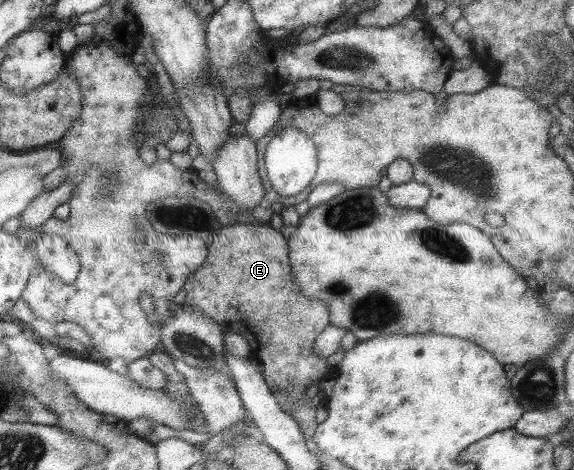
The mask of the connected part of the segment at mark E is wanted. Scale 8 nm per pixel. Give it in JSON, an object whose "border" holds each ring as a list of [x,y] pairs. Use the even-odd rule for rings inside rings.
{"border":[[[241,221],[231,226],[222,226],[208,245],[208,255],[203,265],[194,269],[185,279],[183,288],[186,291],[185,304],[204,317],[213,319],[224,333],[238,333],[245,337],[256,353],[260,365],[263,366],[265,382],[273,393],[281,391],[290,400],[290,410],[287,412],[297,421],[307,440],[316,431],[316,409],[308,407],[306,400],[317,384],[331,371],[325,358],[313,352],[313,343],[317,335],[331,325],[329,311],[323,301],[304,297],[293,282],[290,268],[290,251],[281,230],[271,225]]]}

